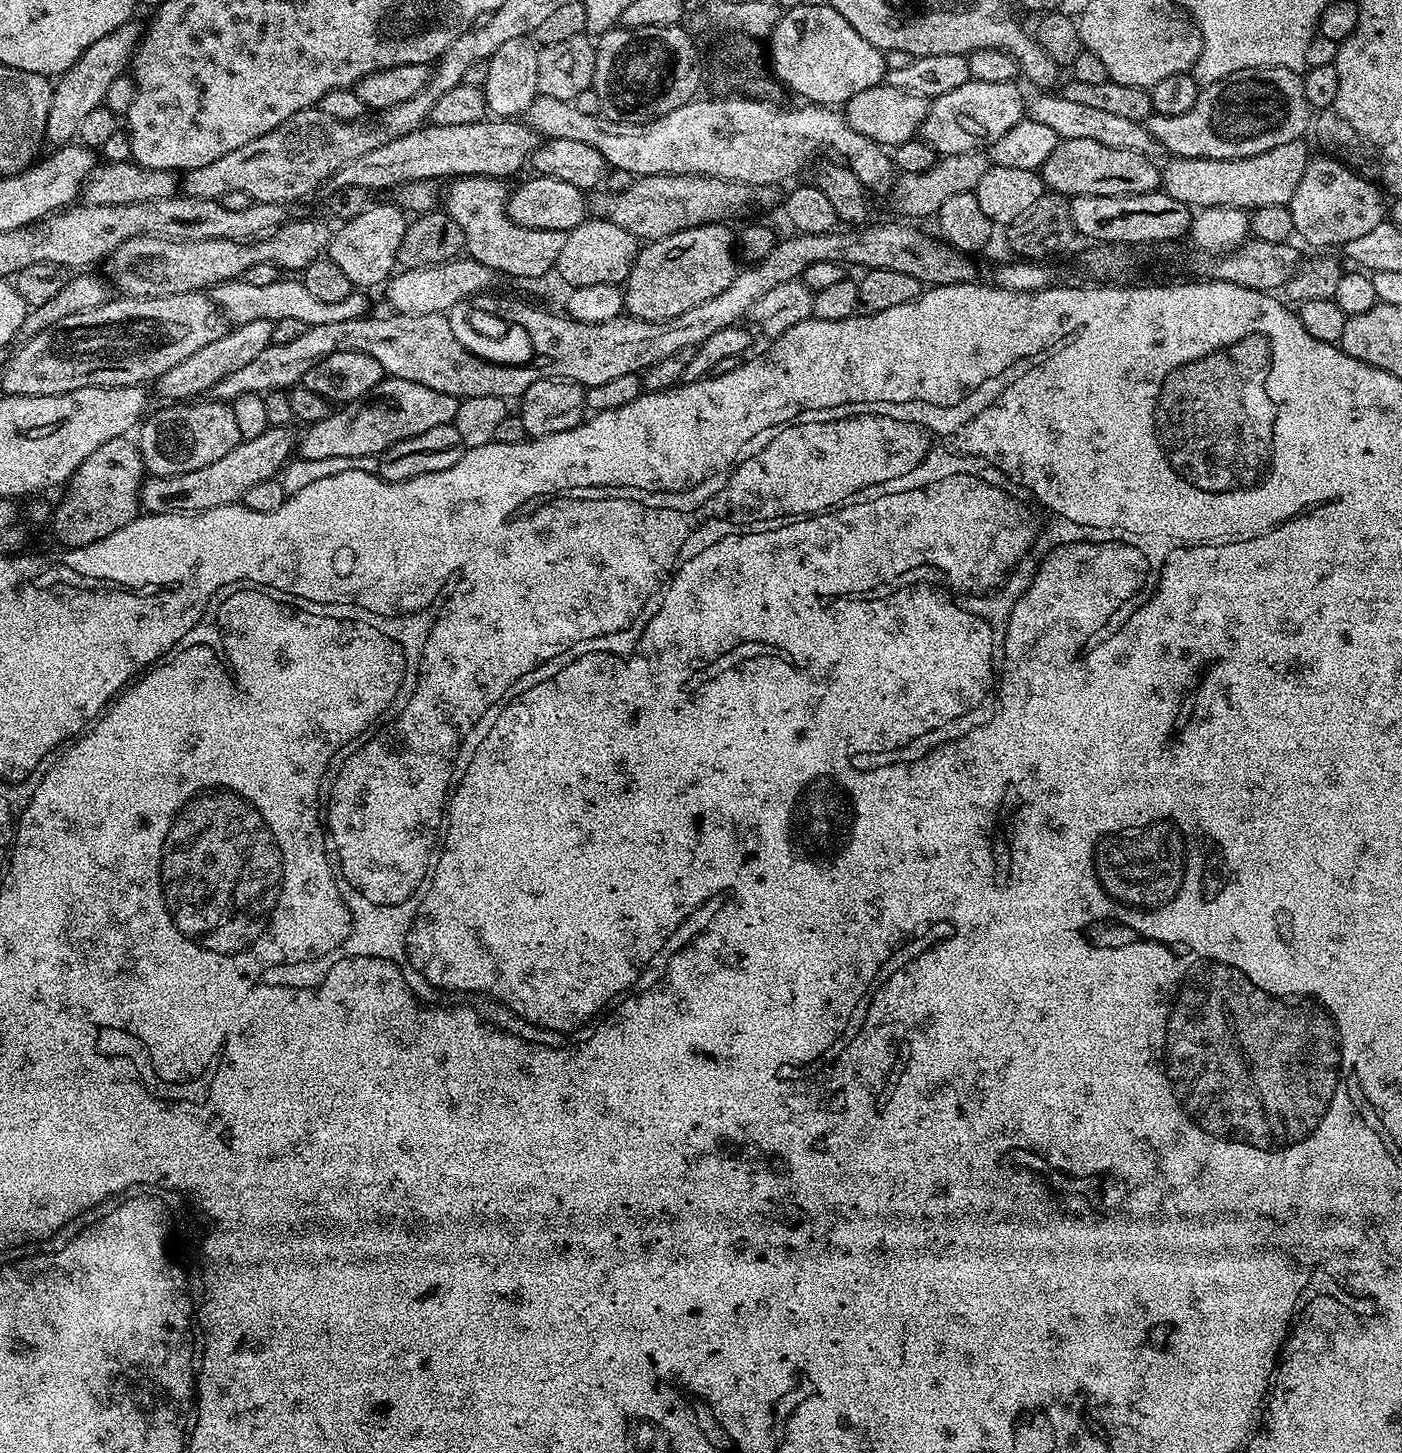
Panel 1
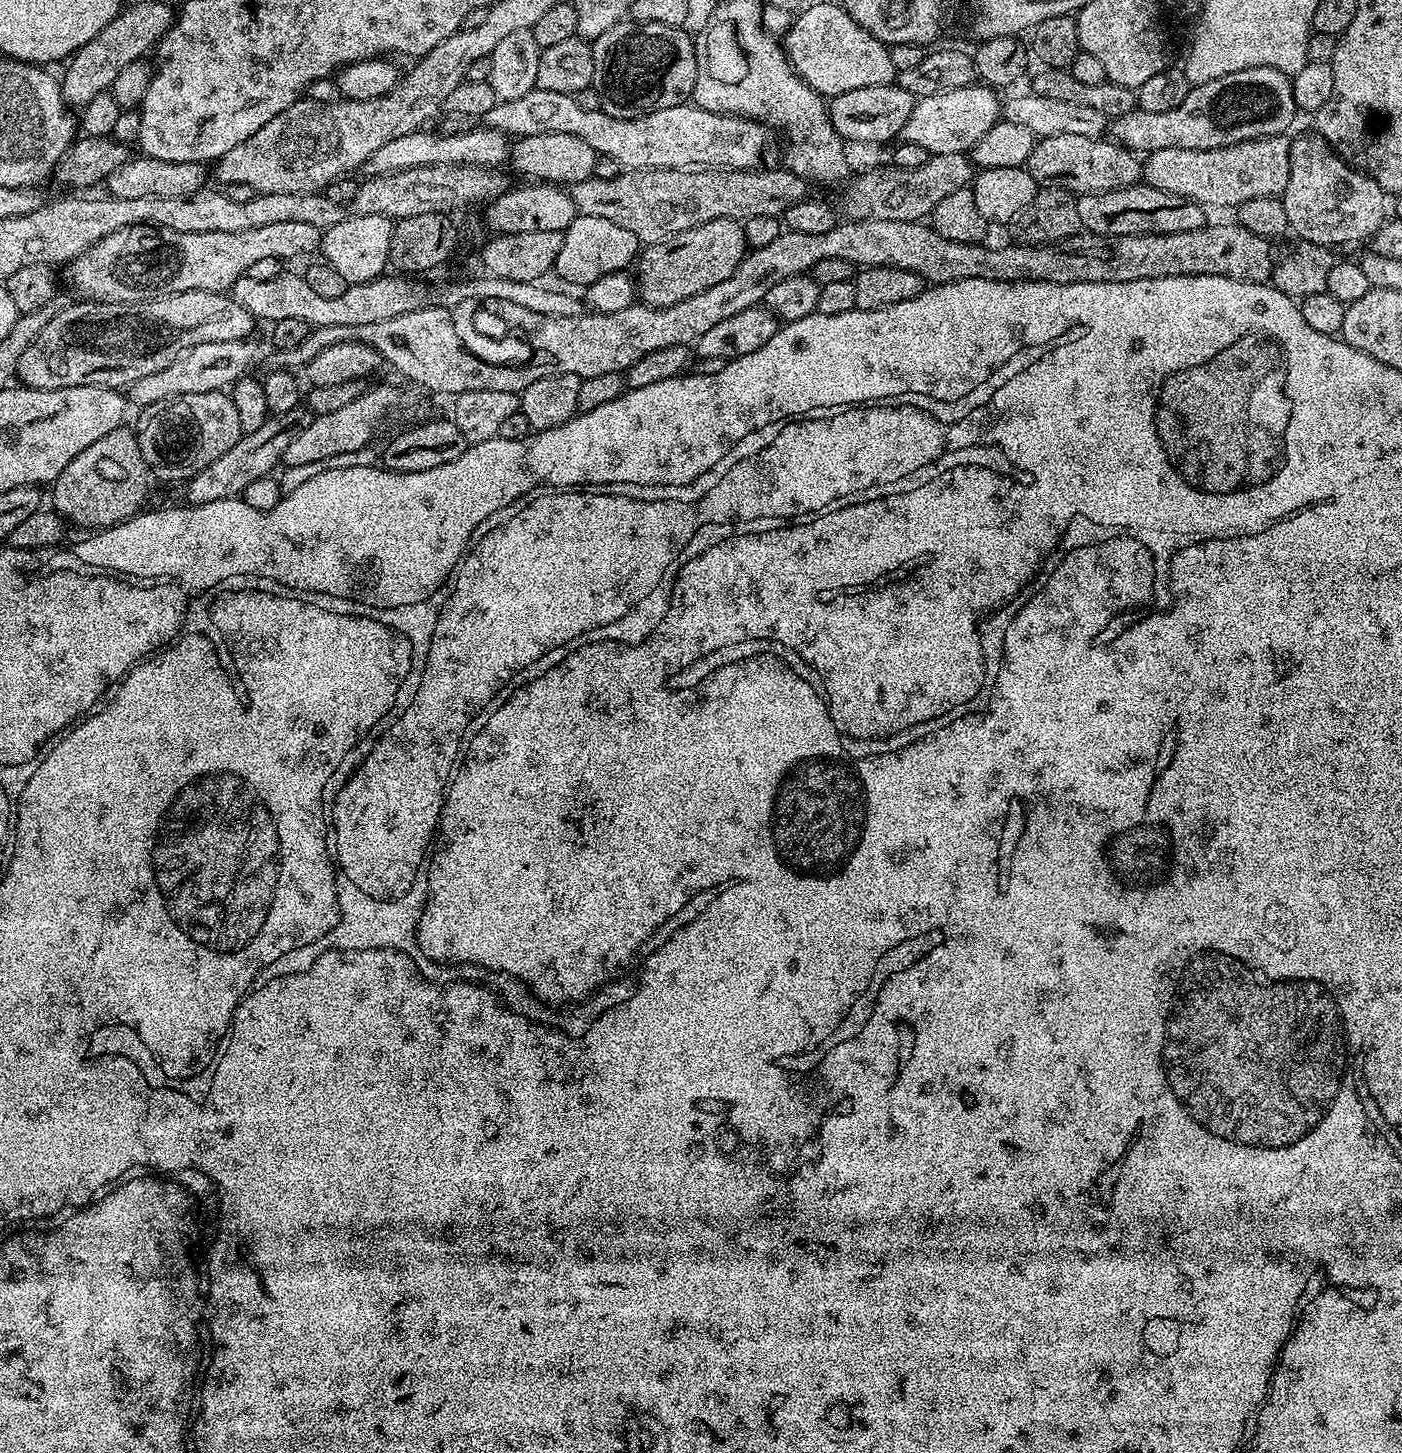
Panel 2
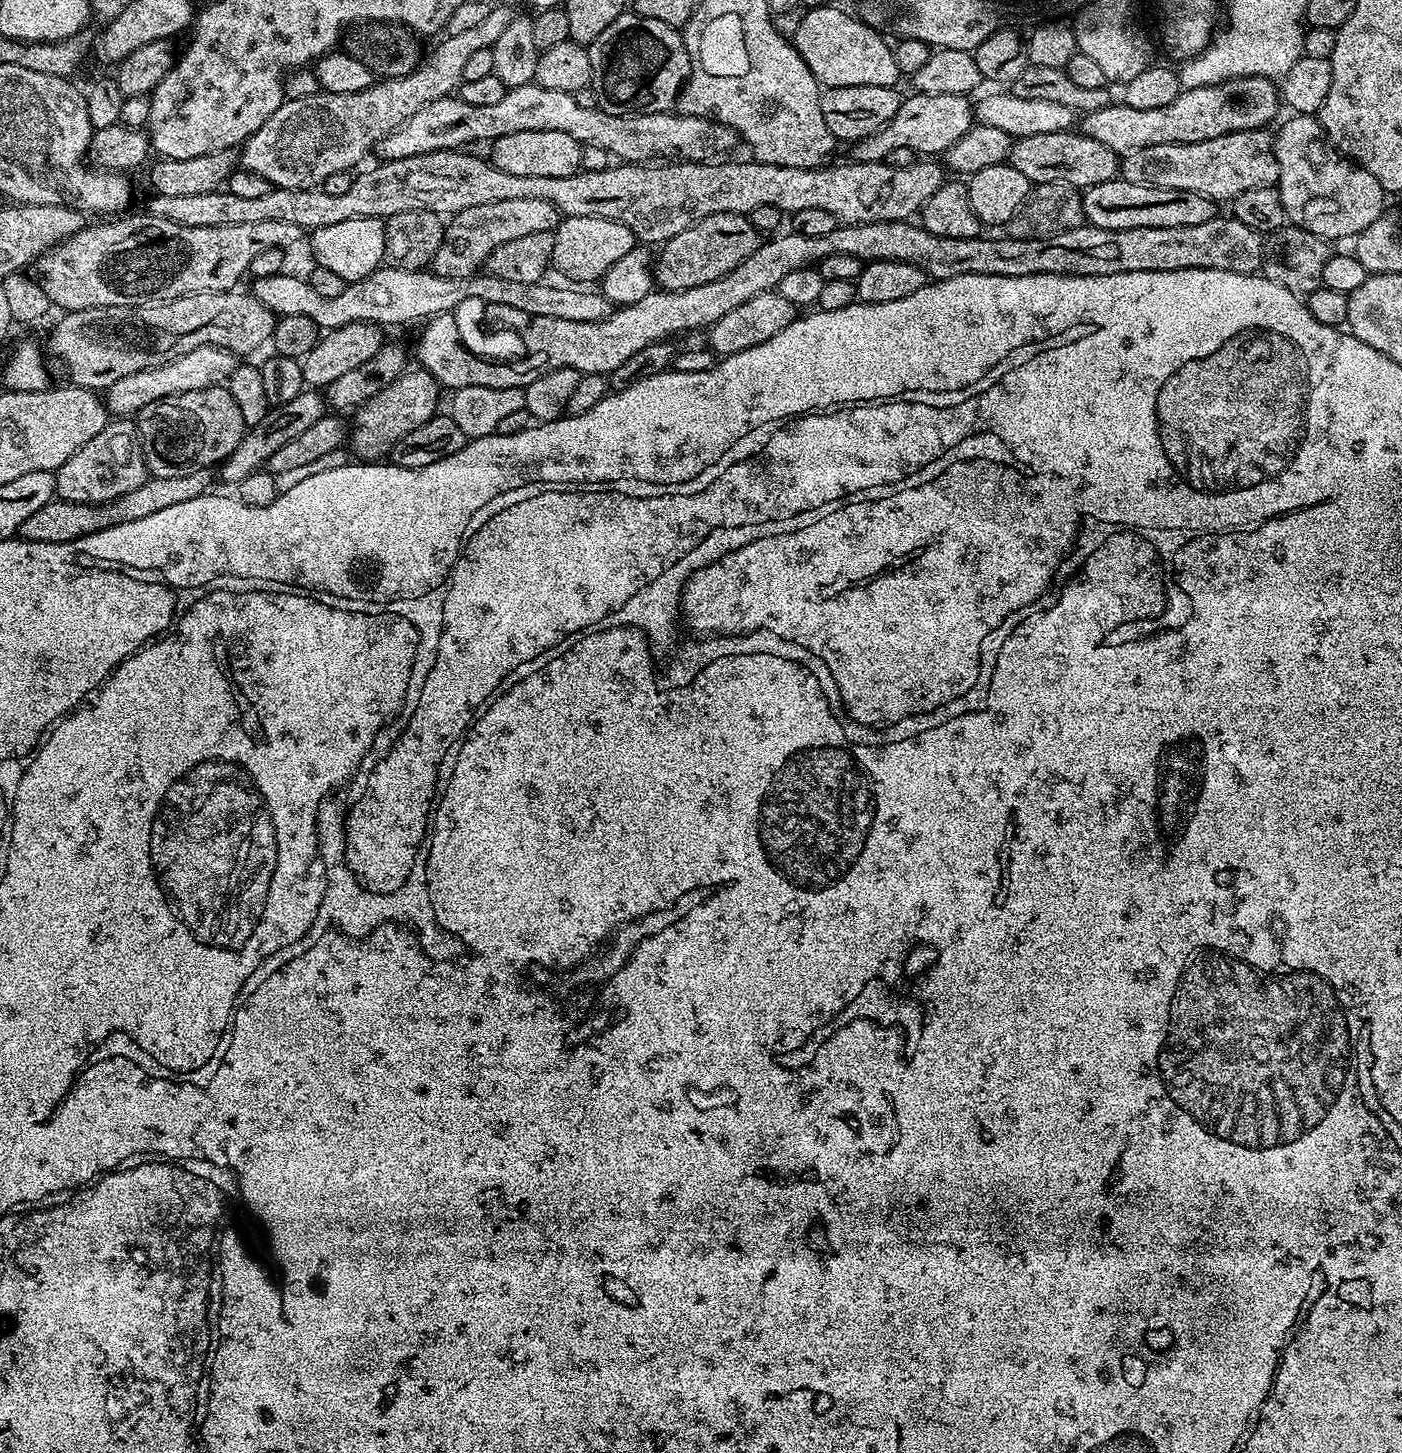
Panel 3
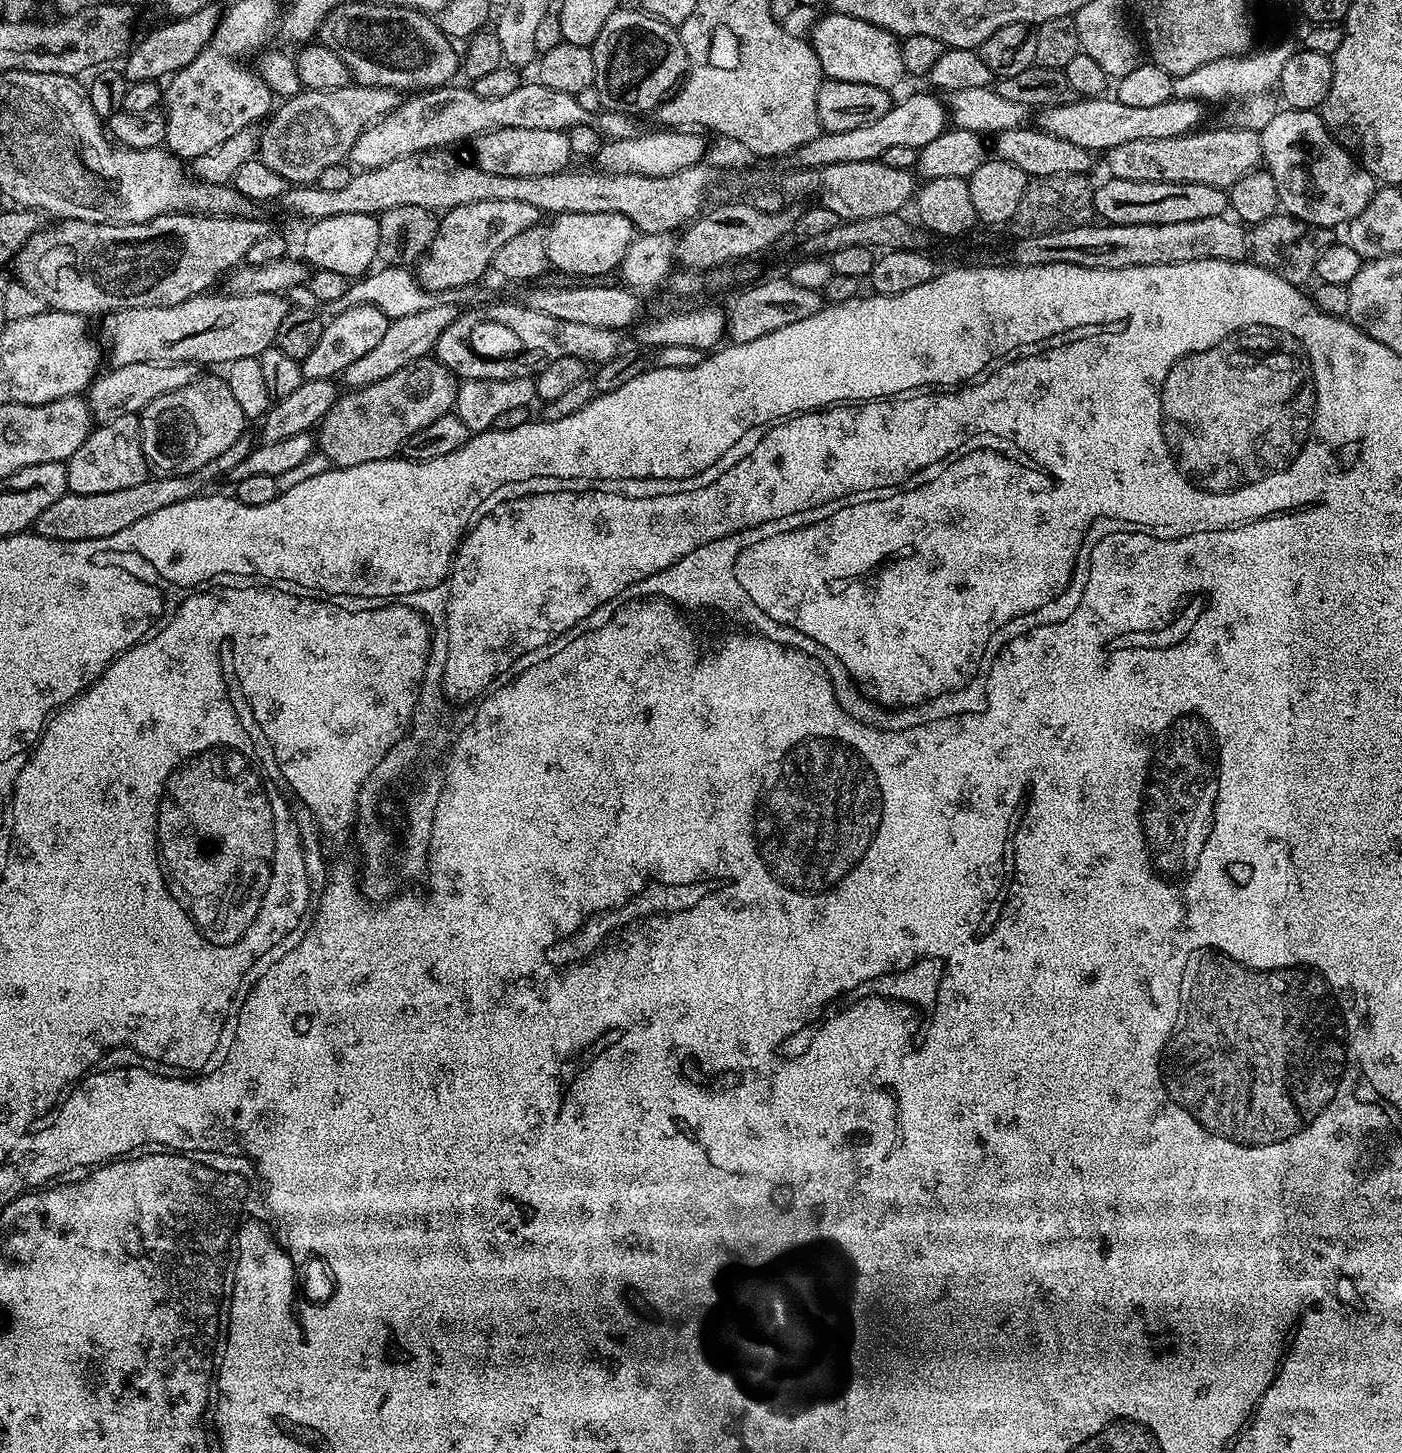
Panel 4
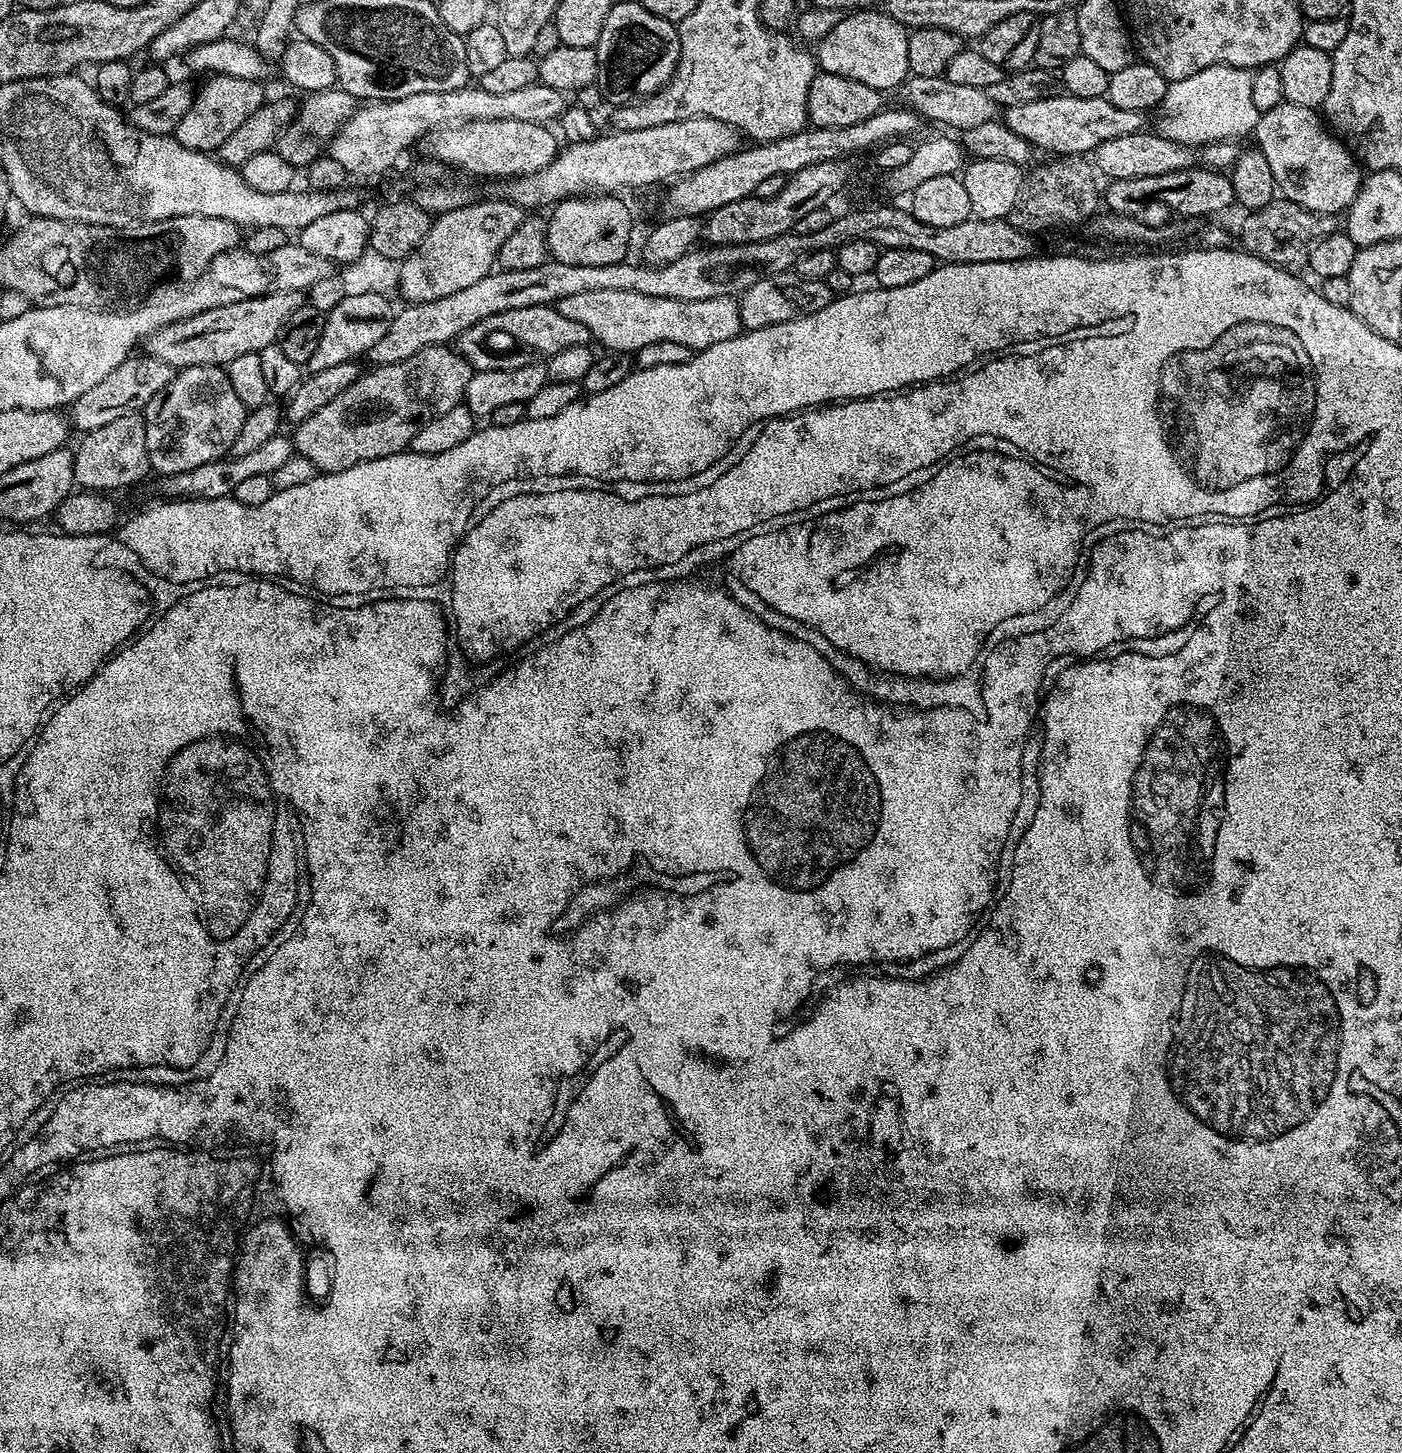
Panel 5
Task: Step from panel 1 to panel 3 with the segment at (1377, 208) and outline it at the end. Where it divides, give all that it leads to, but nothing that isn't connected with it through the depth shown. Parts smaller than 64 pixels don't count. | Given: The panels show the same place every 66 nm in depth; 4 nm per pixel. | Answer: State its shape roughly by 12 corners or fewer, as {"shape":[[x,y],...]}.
{"shape":[[1289,117],[1275,157],[1285,219],[1329,242],[1385,211],[1384,187]]}

